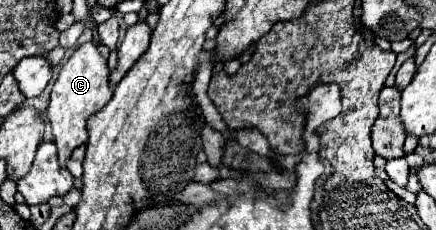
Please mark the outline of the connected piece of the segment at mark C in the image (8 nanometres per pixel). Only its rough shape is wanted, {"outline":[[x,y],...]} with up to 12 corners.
{"outline":[[94,42],[76,48],[46,116],[66,168],[88,140],[86,120],[112,98]]}

